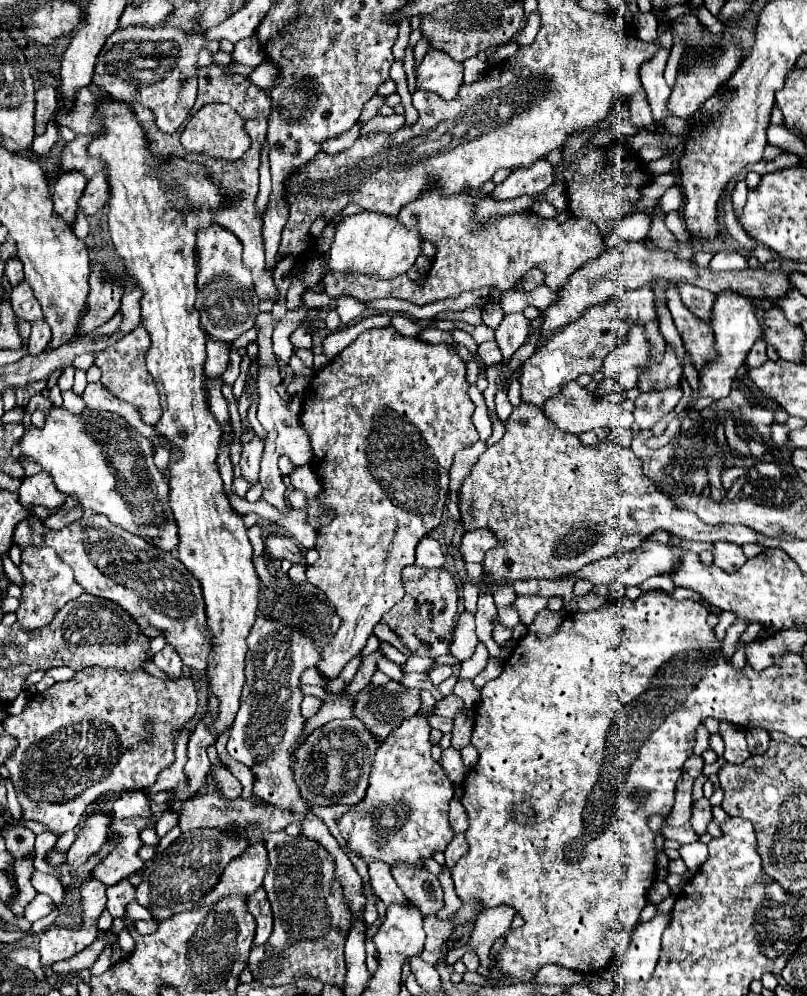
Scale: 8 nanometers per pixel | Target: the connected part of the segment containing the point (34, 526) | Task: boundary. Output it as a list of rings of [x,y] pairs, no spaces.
[[[100,514],[80,518],[62,530],[52,530],[40,518],[28,516],[28,520],[16,526],[14,540],[20,546],[38,544],[54,548],[62,562],[72,566],[76,582],[84,592],[120,604],[140,624],[146,636],[154,638],[164,634],[166,642],[178,650],[186,666],[194,670],[208,668],[212,632],[206,624],[202,586],[172,552],[140,540],[140,536],[110,524]]]

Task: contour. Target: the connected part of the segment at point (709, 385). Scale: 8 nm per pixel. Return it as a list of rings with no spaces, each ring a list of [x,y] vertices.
[[[734,292],[718,294],[716,302],[714,302],[712,330],[714,330],[714,336],[716,336],[718,358],[714,360],[714,364],[704,366],[704,370],[700,372],[700,396],[710,396],[714,400],[720,400],[720,398],[726,398],[730,394],[736,370],[744,364],[752,344],[758,338],[762,338],[762,330],[760,330],[760,324],[756,320],[756,316],[754,316],[750,298],[746,298],[742,294],[734,294]]]

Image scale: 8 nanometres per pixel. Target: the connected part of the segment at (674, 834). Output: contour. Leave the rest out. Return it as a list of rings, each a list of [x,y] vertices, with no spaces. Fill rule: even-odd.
[[[690,823],[679,827],[664,826],[662,828],[662,834],[665,839],[676,840],[681,844],[689,844],[699,840],[699,836],[694,832]]]

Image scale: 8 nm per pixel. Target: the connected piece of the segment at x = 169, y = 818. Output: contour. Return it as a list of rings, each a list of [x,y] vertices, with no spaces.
[[[172,812],[162,814],[162,818],[156,820],[156,834],[158,834],[158,838],[164,838],[176,825],[178,825],[178,816],[176,814],[172,814]]]

